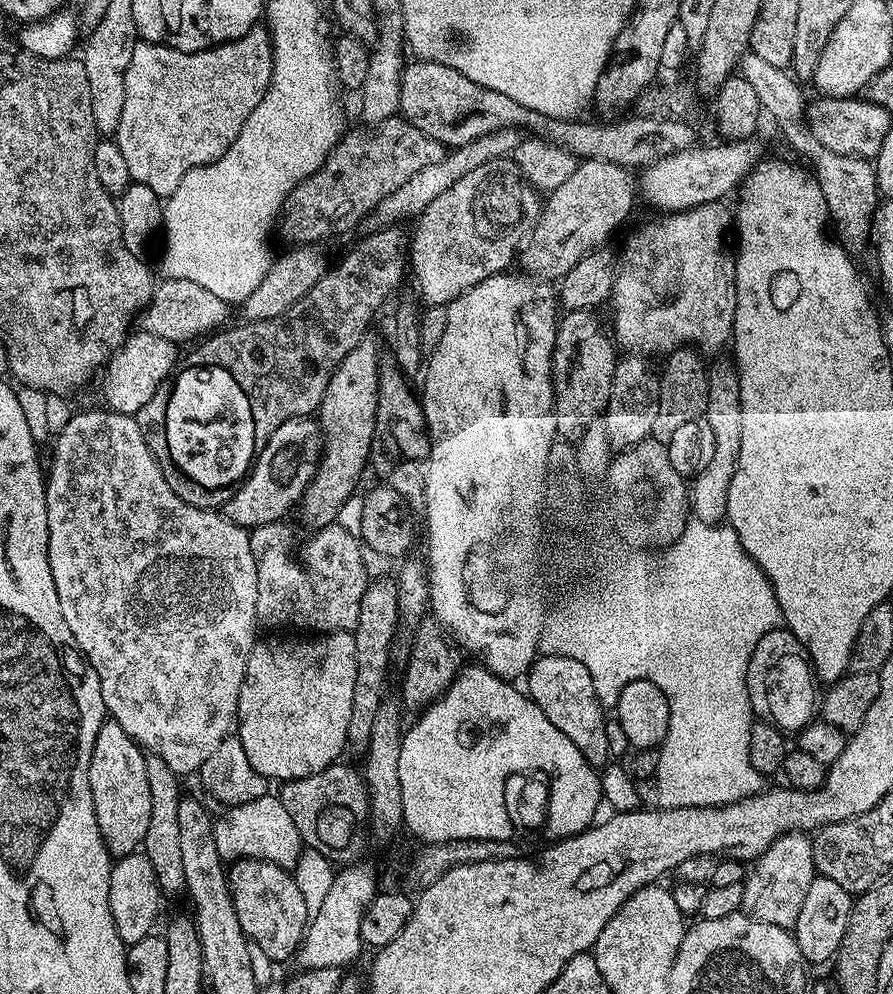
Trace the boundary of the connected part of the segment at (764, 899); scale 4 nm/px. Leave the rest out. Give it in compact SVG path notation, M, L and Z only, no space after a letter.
M798 830L779 836L763 855L756 858L752 867L743 881L742 910L756 920L793 929L802 910L803 899L810 890L810 882L816 875L811 839Z

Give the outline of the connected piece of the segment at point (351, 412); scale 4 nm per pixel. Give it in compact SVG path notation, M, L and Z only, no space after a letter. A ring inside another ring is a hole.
M365 334L358 346L354 346L354 350L342 358L338 370L334 370L334 378L330 378L330 386L326 386L326 394L318 409L318 423L323 433L320 462L298 505L298 513L309 524L309 529L337 523L341 506L357 491L356 483L364 468L366 472L369 467L381 363L379 342L372 334Z

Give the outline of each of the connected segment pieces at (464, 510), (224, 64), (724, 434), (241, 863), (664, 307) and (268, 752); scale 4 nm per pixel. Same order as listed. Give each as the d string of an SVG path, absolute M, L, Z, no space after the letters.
M501 274L499 276L491 276L486 278L486 282L478 282L478 286L474 286L470 290L463 292L456 300L446 305L448 313L446 314L446 330L442 333L442 342L438 342L438 346L426 360L426 367L422 372L422 381L424 380L424 396L422 392L422 403L424 405L424 423L428 430L428 438L430 441L430 454L428 455L428 469L426 470L426 494L424 495L424 507L422 515L428 519L428 556L426 555L426 567L428 570L428 602L430 605L431 615L437 624L444 629L445 633L465 653L466 651L472 655L483 667L489 668L495 676L502 677L503 680L512 682L517 678L523 677L528 669L532 667L532 663L538 658L540 652L540 635L542 634L542 626L544 625L544 617L546 615L546 603L544 604L544 588L540 585L540 572L542 576L542 540L540 544L540 515L545 515L546 505L544 503L544 487L546 486L546 458L550 458L550 446L556 441L556 423L554 422L554 409L556 408L556 393L552 391L552 355L554 354L554 338L556 337L556 325L558 323L558 292L551 283L545 282L535 276L527 274L519 274L520 276L512 276L513 274Z
M264 26L252 28L242 38L231 40L225 44L216 44L213 48L207 48L201 52L183 52L168 48L165 44L137 42L134 46L134 54L130 54L130 66L126 66L126 102L122 106L122 122L118 122L118 130L114 133L118 150L122 150L126 167L130 169L132 181L142 186L150 186L150 190L154 190L154 194L158 194L161 198L167 198L174 194L174 190L178 190L178 182L182 182L182 178L186 178L186 174L190 174L190 170L204 168L207 164L213 164L218 158L222 158L222 154L226 154L226 150L230 150L234 138L238 138L238 134L242 130L246 118L254 110L254 106L258 106L258 102L262 102L262 98L270 86L271 73L272 39L269 38L267 27Z
M731 359L716 360L707 365L708 401L704 419L710 422L714 434L714 459L702 474L691 477L688 490L690 512L695 519L707 524L719 524L726 517L726 494L736 473L738 450L742 450L742 402L740 401L740 371Z
M239 859L227 869L227 876L234 910L248 939L262 946L272 961L291 961L304 941L310 919L295 875L272 861Z
M710 201L706 202L704 205L696 205L692 209L686 209L683 212L673 212L671 214L663 215L662 220L656 220L653 224L648 224L645 228L640 228L636 233L633 234L632 237L629 238L628 241L624 244L624 253L621 256L618 256L618 263L615 265L616 277L612 280L612 294L610 297L610 305L612 304L612 328L610 324L610 332L614 337L615 343L619 345L621 349L625 353L628 354L639 354L645 358L653 358L652 356L660 356L663 357L665 354L669 352L675 352L677 348L681 346L695 346L701 353L709 354L708 352L716 352L720 347L727 345L729 341L732 339L732 323L734 322L734 310L736 309L736 262L733 256L733 253L730 251L729 245L728 248L724 245L724 235L729 235L730 229L734 224L734 212L731 207L727 208L727 203L721 201Z
M326 632L313 635L308 640L264 640L257 639L256 645L250 650L250 658L246 662L246 674L242 682L242 690L238 694L238 710L236 724L238 735L242 742L242 750L246 750L246 758L256 770L272 782L297 780L310 774L318 774L341 759L340 751L345 751L347 745L347 726L350 723L351 706L353 705L355 684L355 638L352 632Z

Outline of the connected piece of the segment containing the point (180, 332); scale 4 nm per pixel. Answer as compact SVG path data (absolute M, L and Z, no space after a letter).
M164 278L157 283L150 302L143 309L144 324L142 324L142 328L151 336L166 338L173 342L192 339L195 341L205 334L215 333L221 326L227 325L229 323L228 311L230 311L230 305L227 301L210 294L210 290L205 290L194 282Z

